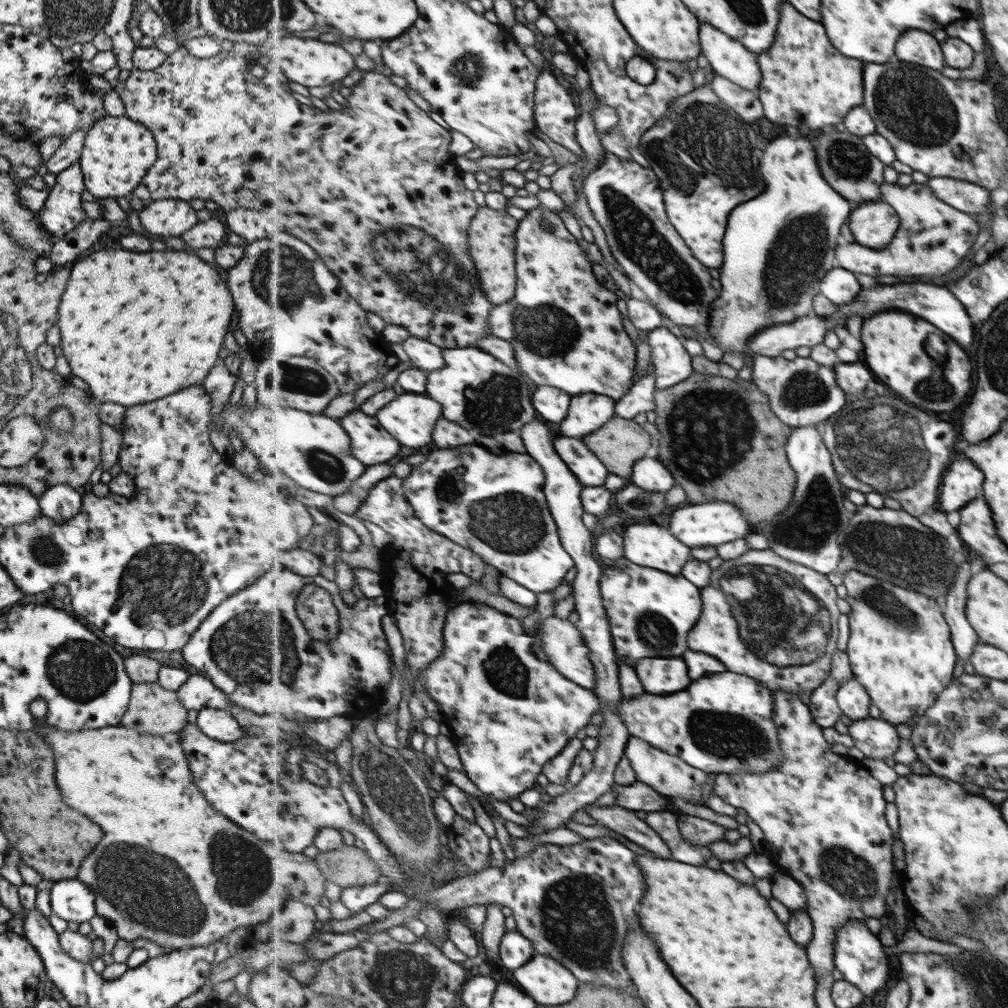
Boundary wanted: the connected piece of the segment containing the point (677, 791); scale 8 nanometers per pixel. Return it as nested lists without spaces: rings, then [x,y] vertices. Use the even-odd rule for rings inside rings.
[[[630,736],[625,747],[625,756],[631,760],[638,781],[652,786],[666,797],[683,800],[691,798],[691,801],[695,801],[697,805],[704,805],[715,792],[714,786],[709,784],[709,773],[690,766],[679,756],[672,756],[662,749],[653,747],[641,738]]]

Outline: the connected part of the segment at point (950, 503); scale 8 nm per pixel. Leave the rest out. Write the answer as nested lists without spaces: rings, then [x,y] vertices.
[[[967,458],[952,462],[943,476],[943,490],[939,491],[939,510],[943,513],[957,511],[970,500],[981,496],[983,474]]]

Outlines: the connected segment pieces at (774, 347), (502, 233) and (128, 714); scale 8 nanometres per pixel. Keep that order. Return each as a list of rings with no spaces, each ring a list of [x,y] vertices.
[[[805,316],[791,324],[775,325],[761,331],[748,342],[748,348],[755,354],[776,357],[783,354],[783,350],[817,346],[823,342],[823,335],[830,331],[831,324],[822,316]]]
[[[480,207],[478,214],[470,226],[470,253],[477,268],[477,278],[479,287],[483,294],[487,294],[489,302],[499,305],[515,299],[518,288],[518,261],[517,253],[518,240],[516,232],[519,228],[520,220],[509,214],[507,210],[498,211],[494,208]]]
[[[156,681],[147,683],[132,683],[130,697],[125,712],[117,725],[130,728],[141,734],[148,732],[151,735],[165,735],[177,733],[187,721],[187,710],[177,698],[176,691],[161,688]]]

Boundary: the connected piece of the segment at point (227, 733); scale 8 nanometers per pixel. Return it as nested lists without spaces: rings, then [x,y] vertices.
[[[202,708],[198,710],[194,723],[204,736],[223,743],[235,743],[247,732],[239,726],[228,711],[221,709]]]

